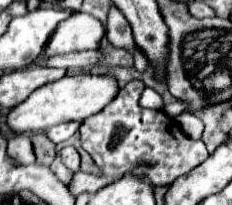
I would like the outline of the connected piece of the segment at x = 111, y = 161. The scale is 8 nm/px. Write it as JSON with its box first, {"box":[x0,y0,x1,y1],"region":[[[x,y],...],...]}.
{"box":[80,80,208,186],"region":[[[140,80],[128,82],[100,114],[94,114],[80,124],[80,142],[102,174],[140,174],[146,176],[152,186],[170,186],[178,176],[184,176],[202,164],[208,158],[208,150],[204,142],[190,140],[164,112],[140,108],[138,98],[142,90],[144,84]]]}

